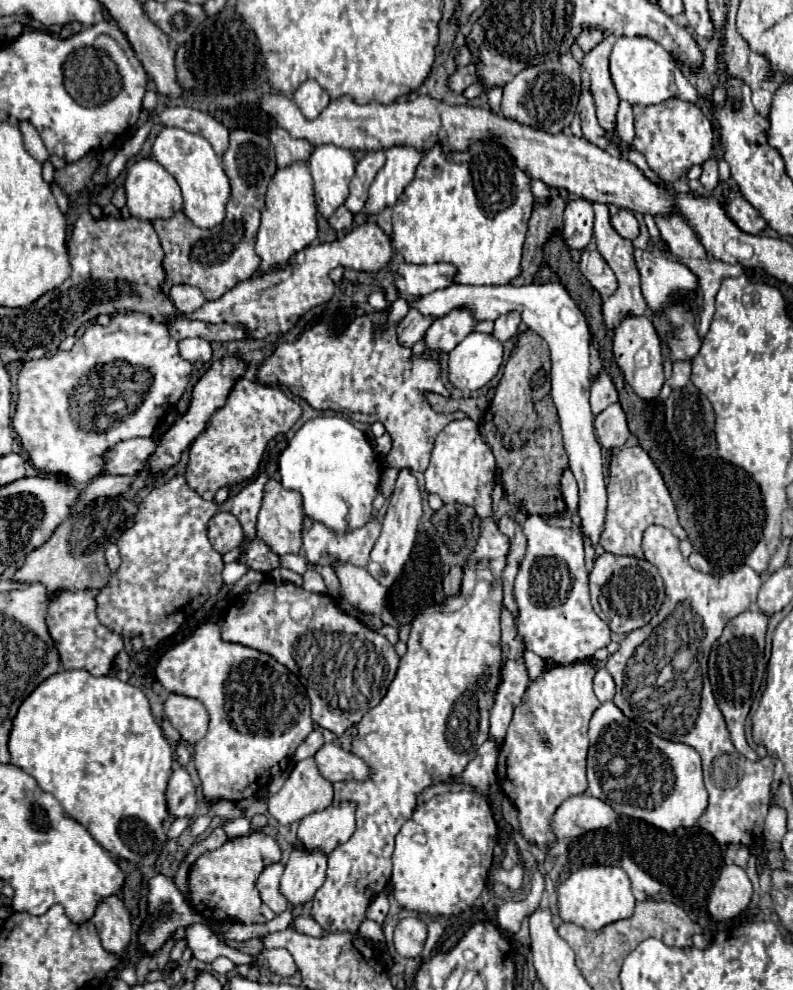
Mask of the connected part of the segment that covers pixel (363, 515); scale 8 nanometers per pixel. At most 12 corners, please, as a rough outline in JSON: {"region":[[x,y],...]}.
{"region":[[341,414],[308,420],[280,482],[334,532],[362,526],[380,460]]}

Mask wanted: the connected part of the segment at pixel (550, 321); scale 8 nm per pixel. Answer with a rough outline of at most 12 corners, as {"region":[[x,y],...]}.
{"region":[[558,282],[452,286],[410,302],[436,318],[518,310],[552,352],[552,398],[592,548],[606,482],[590,412],[590,330]]}

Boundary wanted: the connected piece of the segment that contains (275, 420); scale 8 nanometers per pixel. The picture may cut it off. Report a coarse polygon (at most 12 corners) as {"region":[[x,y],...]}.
{"region":[[240,378],[192,442],[204,500],[254,478],[300,406]]}

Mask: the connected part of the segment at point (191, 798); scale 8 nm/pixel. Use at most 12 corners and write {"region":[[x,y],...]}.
{"region":[[186,768],[172,772],[166,796],[174,818],[194,814],[196,788]]}

